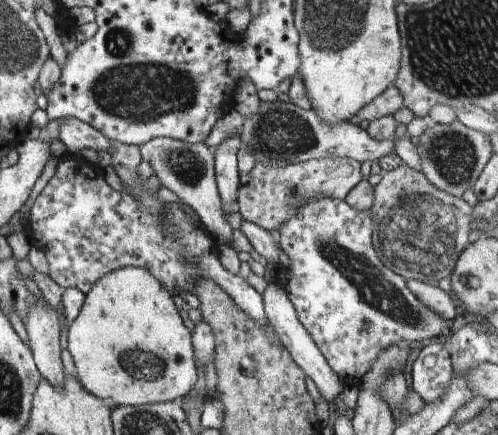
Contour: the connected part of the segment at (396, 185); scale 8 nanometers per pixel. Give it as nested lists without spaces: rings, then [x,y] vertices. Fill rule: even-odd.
[[[402,163],[398,168],[382,173],[380,183],[374,187],[371,208],[374,216],[372,246],[378,252],[381,262],[402,276],[405,282],[408,278],[416,278],[424,283],[438,285],[442,278],[451,278],[459,257],[469,244],[468,238],[472,232],[472,207],[462,196],[441,191],[429,182],[421,170],[414,170]]]

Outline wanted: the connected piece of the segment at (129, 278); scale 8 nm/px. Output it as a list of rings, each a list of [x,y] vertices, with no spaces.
[[[119,268],[117,271],[109,272],[108,275],[102,276],[100,280],[93,286],[93,290],[85,294],[85,302],[82,305],[81,312],[76,320],[70,323],[68,331],[68,350],[74,360],[76,366],[77,379],[81,381],[81,385],[94,396],[101,398],[107,402],[111,402],[114,407],[119,406],[142,406],[145,404],[158,404],[170,401],[180,401],[190,390],[194,388],[196,382],[196,366],[194,366],[194,358],[192,358],[192,341],[193,336],[186,330],[180,312],[176,310],[176,304],[170,296],[170,292],[165,284],[161,283],[157,277],[145,268]]]

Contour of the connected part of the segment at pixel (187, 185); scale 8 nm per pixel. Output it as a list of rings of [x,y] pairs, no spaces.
[[[154,137],[148,143],[139,145],[142,161],[148,162],[159,179],[161,186],[174,192],[184,204],[188,204],[206,230],[214,236],[219,245],[232,242],[233,229],[223,214],[223,202],[215,179],[215,155],[205,143],[189,144],[168,137]]]

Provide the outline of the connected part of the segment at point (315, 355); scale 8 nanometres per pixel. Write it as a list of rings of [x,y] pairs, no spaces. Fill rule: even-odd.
[[[269,283],[263,296],[265,312],[269,318],[270,325],[278,334],[279,340],[291,354],[291,357],[304,369],[307,376],[310,376],[310,378],[314,380],[321,395],[324,396],[328,402],[333,402],[338,394],[343,391],[344,382],[342,378],[328,366],[324,355],[320,352],[310,334],[306,332],[306,327],[302,326],[298,318],[298,313],[292,302],[290,302],[288,293],[278,283]]]

